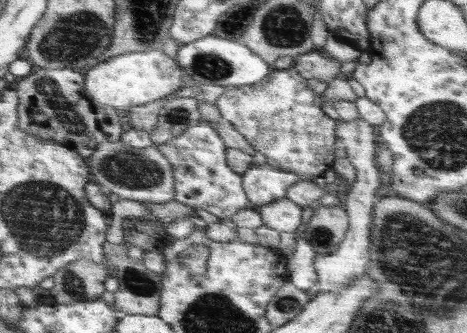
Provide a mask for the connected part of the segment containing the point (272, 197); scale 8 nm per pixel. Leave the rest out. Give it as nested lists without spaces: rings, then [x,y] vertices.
[[[267,163],[252,164],[244,172],[244,187],[254,208],[285,198],[289,186],[303,180],[312,178],[294,174],[291,170],[281,170]]]

